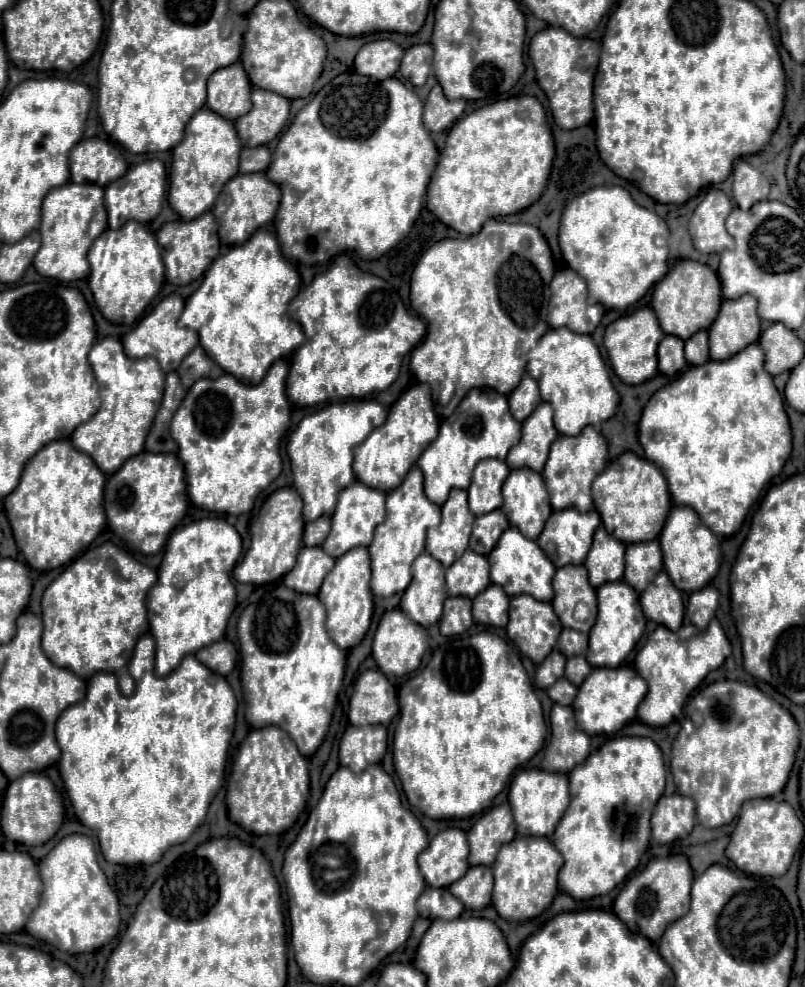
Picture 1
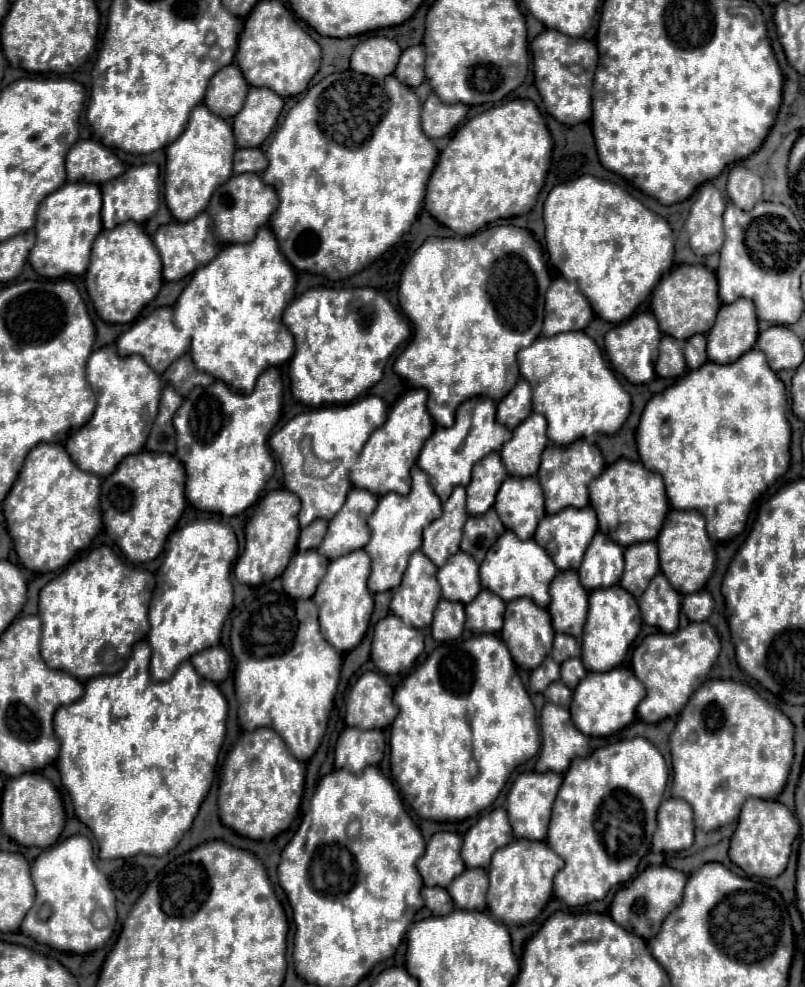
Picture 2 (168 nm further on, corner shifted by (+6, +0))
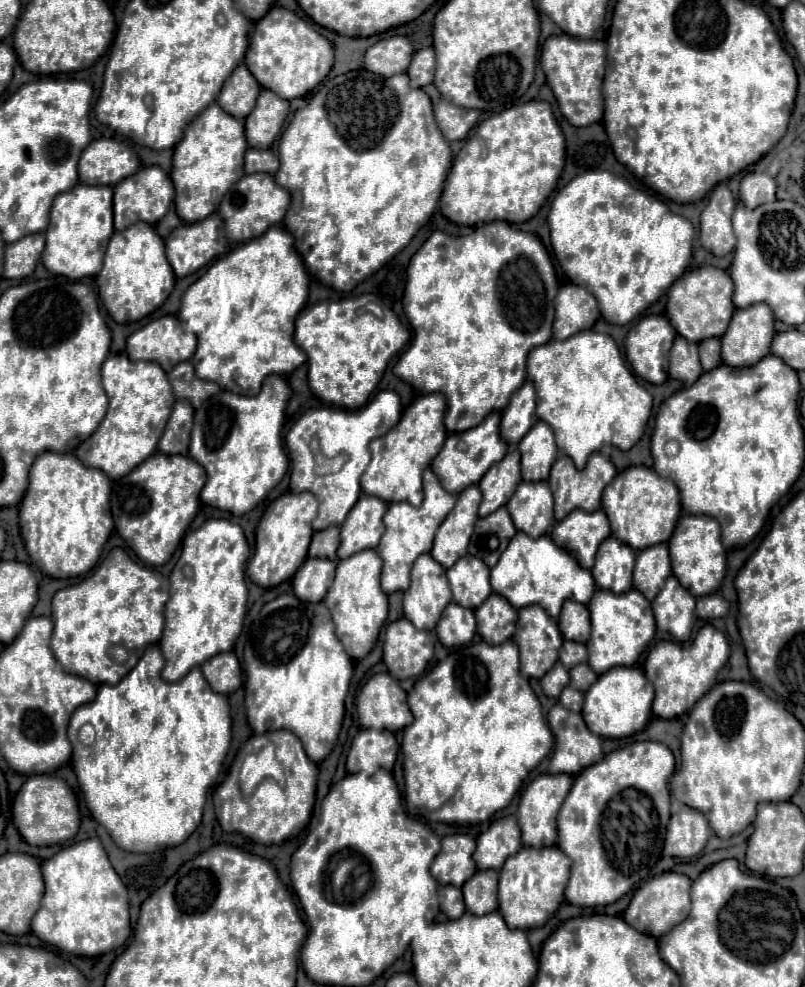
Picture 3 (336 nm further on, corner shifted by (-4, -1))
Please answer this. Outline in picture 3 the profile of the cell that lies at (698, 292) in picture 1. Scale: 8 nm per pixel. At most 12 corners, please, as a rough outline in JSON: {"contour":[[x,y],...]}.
{"contour":[[695,267],[669,289],[667,317],[687,341],[721,337],[733,279]]}

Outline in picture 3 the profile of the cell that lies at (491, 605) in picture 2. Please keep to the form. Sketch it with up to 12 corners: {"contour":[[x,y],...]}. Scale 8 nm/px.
{"contour":[[497,593],[475,609],[477,633],[489,645],[515,633],[517,609]]}

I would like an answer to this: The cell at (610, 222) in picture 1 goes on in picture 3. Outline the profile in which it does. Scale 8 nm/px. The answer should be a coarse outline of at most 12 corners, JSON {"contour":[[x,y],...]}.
{"contour":[[603,169],[547,223],[603,319],[631,323],[685,273],[691,221]]}

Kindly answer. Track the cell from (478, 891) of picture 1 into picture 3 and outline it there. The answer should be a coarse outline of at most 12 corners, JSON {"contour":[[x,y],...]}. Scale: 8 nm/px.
{"contour":[[477,871],[465,883],[469,913],[485,915],[497,909],[499,873]]}

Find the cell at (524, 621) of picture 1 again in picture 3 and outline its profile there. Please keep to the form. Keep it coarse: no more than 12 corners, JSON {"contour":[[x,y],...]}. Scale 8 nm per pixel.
{"contour":[[539,605],[519,609],[521,675],[541,679],[563,645]]}

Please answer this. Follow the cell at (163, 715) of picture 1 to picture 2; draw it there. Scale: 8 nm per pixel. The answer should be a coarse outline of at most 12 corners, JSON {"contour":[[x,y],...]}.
{"contour":[[147,640],[55,712],[99,858],[163,856],[211,790],[227,700]]}

